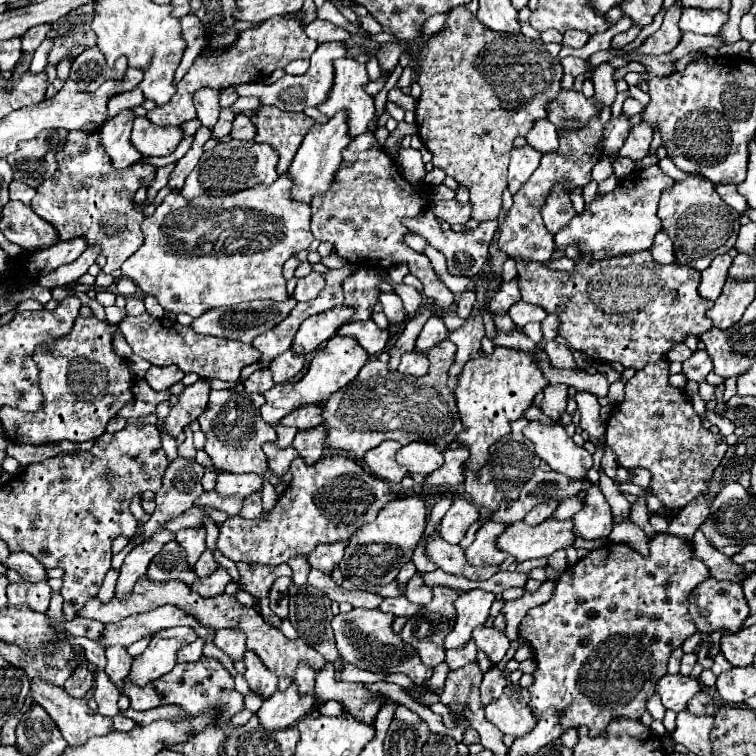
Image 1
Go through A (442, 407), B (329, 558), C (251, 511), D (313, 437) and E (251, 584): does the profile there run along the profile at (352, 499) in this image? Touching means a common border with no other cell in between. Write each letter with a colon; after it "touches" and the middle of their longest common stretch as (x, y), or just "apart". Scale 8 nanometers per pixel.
A: touches (346, 454)
B: touches (324, 543)
C: touches (248, 519)
D: touches (310, 464)
E: touches (261, 563)

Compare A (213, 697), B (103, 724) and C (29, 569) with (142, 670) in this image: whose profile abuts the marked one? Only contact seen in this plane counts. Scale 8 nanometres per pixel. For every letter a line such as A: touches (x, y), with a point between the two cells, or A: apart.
A: touches (153, 680)
B: apart
C: apart

